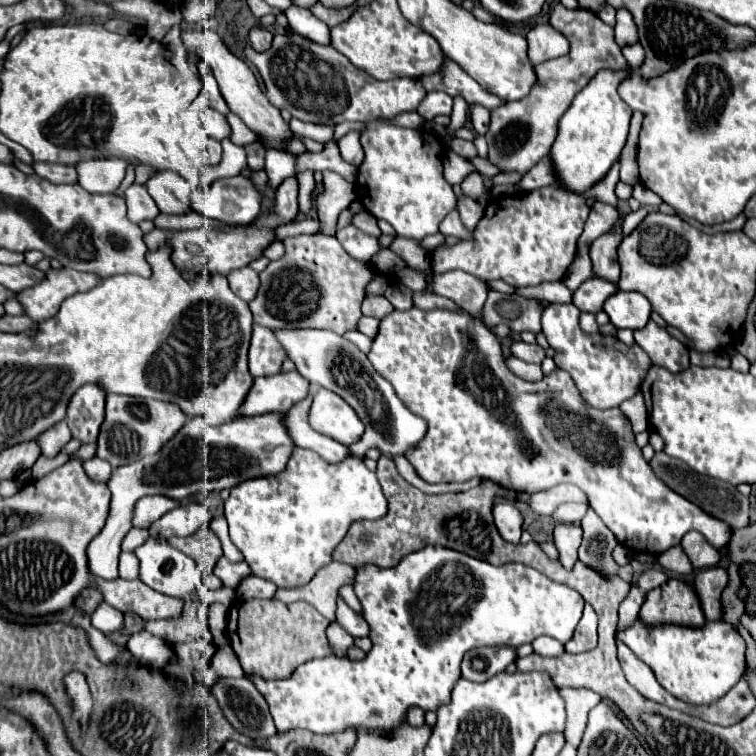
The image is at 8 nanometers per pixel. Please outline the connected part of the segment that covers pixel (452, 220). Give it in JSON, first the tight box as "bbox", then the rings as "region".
{"bbox":[440,211,472,241],"region":[[[452,211],[452,213],[446,215],[446,219],[440,223],[440,233],[442,233],[444,237],[454,235],[454,237],[458,237],[460,241],[468,241],[468,239],[472,239],[472,231],[468,231],[468,229],[460,223],[460,219],[458,219],[458,211]]]}

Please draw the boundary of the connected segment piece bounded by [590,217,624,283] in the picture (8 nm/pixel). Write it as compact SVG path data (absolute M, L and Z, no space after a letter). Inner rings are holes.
M620 217L618 223L608 233L604 233L602 237L598 237L592 243L592 249L590 249L590 257L594 263L594 275L608 279L612 283L618 283L618 277L620 277L620 265L616 259L616 249L624 239L622 237L622 221L624 219Z

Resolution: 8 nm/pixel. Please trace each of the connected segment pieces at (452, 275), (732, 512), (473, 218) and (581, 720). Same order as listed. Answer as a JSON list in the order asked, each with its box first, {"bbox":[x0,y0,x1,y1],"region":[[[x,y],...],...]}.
[{"bbox":[424,271,488,318],"region":[[[446,271],[434,275],[432,287],[424,291],[454,301],[460,309],[472,313],[475,318],[482,317],[482,309],[488,295],[486,283],[464,271]]]},{"bbox":[650,453,750,529],"region":[[[656,453],[654,459],[650,461],[650,467],[654,469],[654,473],[676,493],[680,493],[682,497],[686,497],[688,501],[692,501],[694,505],[698,505],[700,509],[704,509],[706,513],[710,513],[712,517],[720,517],[722,521],[726,521],[728,525],[732,525],[732,529],[742,529],[748,525],[750,519],[750,501],[748,497],[744,497],[734,485],[714,479],[714,477],[706,477],[700,475],[696,471],[692,471],[686,463],[682,463],[680,459],[668,457],[664,453]]]},{"bbox":[458,195,484,229],"region":[[[462,195],[462,199],[458,199],[458,211],[460,211],[460,219],[468,229],[474,229],[478,225],[478,221],[484,217],[484,207],[480,207],[476,201],[468,199],[466,195]]]},{"bbox":[562,687,600,747],"region":[[[562,687],[562,697],[566,701],[566,713],[568,713],[568,721],[566,721],[566,741],[572,743],[574,747],[580,745],[586,723],[588,723],[588,711],[592,707],[596,707],[600,703],[600,695],[590,691],[590,689],[570,689],[570,687]]]}]

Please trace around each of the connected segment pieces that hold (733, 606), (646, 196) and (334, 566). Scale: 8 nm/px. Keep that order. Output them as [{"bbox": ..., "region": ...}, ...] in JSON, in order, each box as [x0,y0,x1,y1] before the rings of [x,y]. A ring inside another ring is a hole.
[{"bbox":[722,565,744,627],"region":[[[736,565],[728,567],[730,571],[730,585],[726,587],[724,595],[722,595],[722,605],[724,605],[724,621],[732,623],[734,627],[738,627],[740,623],[740,615],[744,613],[744,603],[736,597],[738,585],[740,585],[740,577],[736,573]]]},{"bbox":[632,183,662,206],"region":[[[641,183],[634,185],[632,197],[638,200],[641,205],[659,206],[662,204],[660,197],[649,189],[646,189]]]},{"bbox":[276,563,354,619],"region":[[[330,563],[322,567],[310,583],[304,587],[292,587],[292,589],[278,589],[276,599],[284,603],[294,601],[308,601],[312,603],[326,619],[336,619],[336,601],[338,601],[338,589],[344,583],[354,581],[354,569],[344,563]]]}]

